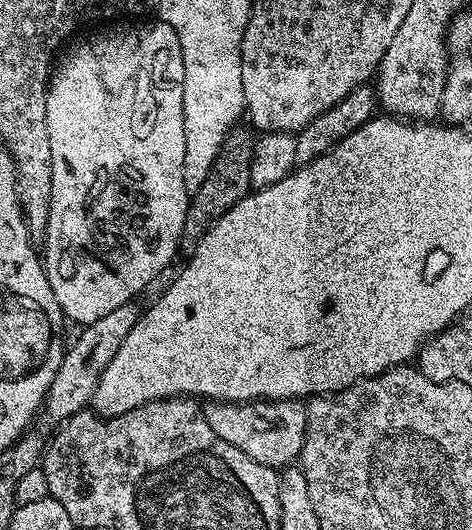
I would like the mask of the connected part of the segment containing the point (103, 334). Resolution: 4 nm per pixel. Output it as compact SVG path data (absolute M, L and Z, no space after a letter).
M134 301L128 302L120 309L112 309L112 313L100 317L100 321L92 321L79 330L82 332L79 333L78 340L71 347L69 344L63 350L60 369L56 369L56 377L52 377L52 385L48 385L48 393L46 400L42 403L40 419L46 423L60 425L68 417L90 407L90 401L104 369L108 369L112 357L116 357L116 349L124 345L124 337L128 337L132 325L136 325L136 321L143 313L143 308L137 307L138 305Z

